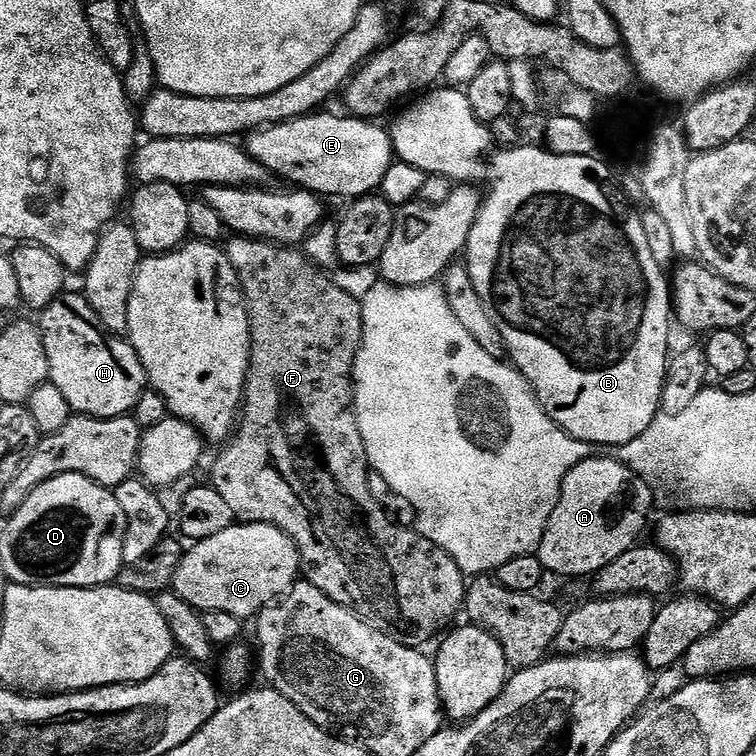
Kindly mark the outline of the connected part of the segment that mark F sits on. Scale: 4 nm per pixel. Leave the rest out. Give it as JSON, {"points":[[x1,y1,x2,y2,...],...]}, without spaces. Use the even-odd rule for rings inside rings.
{"points":[[239,234,233,235,231,239,232,241,226,244,226,251,228,260,236,271,236,277,240,280,244,302,248,305,248,317,252,323,252,357,244,387,242,419,231,439,219,449,220,457,212,464,211,487,216,488,218,494,222,494,222,499,228,503,237,521,246,524,273,524,285,532,300,551,300,566,307,583,318,586,318,590,322,590,326,598,338,602,344,608,351,608,357,616,370,624,375,624,380,632,387,632,389,636,403,638,408,642,428,640,435,632,443,633,453,623,451,620,455,618,456,611,459,613,464,607,466,591,464,571,460,569,458,562,454,562,454,558,450,558,450,554,446,554,446,550,442,550,442,546,434,546,434,542,427,540,421,532,416,531,415,527,403,528,402,525,395,524,384,513,387,512,385,505,379,504,370,494,368,485,370,465,366,446,362,442,362,434,358,430,356,421,352,383,352,368,356,365,356,355,364,337,364,310,361,301,346,294,346,290,335,284,328,273,320,271,299,247,274,244]]}

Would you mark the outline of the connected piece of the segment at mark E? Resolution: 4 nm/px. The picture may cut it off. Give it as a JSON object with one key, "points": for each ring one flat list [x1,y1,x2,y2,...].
{"points":[[317,110,308,116,294,118,290,122,272,124,268,128,261,128,259,132,249,132,246,136,248,152,262,166,266,166,273,176,281,176,289,180,289,185,305,192,314,192,321,198,328,196,348,196,347,198,359,198,371,196,377,191,386,178,386,170,394,163,392,151,392,133,383,123,362,120,359,116,343,114,335,116,329,110]]}

